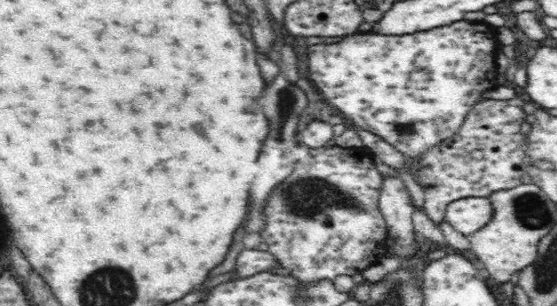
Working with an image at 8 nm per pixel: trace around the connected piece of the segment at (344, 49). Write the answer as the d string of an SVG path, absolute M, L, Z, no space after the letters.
M461 20L449 26L426 31L391 35L384 33L355 33L332 44L307 45L306 61L309 81L345 116L345 122L372 132L391 144L403 155L419 158L445 138L453 136L463 124L464 116L472 105L482 101L481 95L497 86L495 70L495 30L487 24Z

